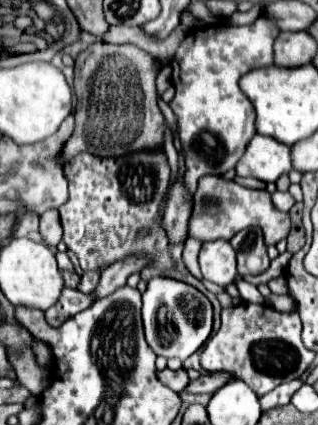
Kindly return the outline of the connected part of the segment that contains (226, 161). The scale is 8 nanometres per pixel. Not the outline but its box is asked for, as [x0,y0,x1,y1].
[171,16,279,192]

